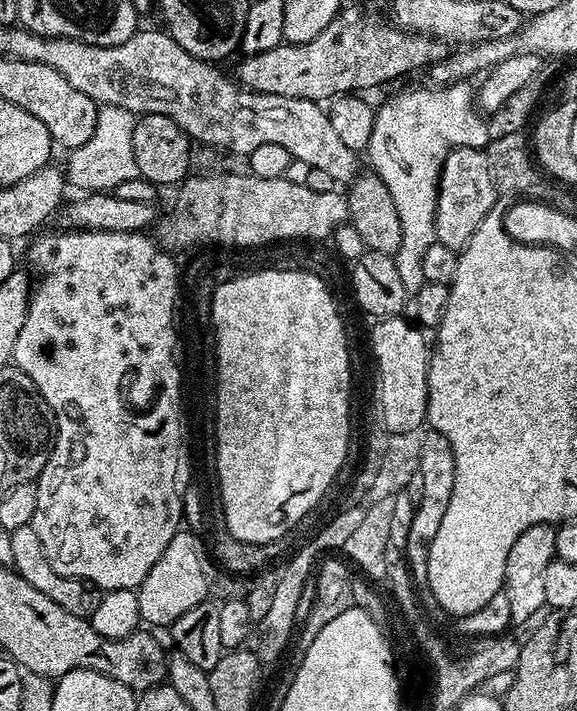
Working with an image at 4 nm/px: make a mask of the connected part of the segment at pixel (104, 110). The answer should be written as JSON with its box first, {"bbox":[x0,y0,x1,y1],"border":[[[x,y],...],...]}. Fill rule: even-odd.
{"bbox":[66,104,138,194],"border":[[[109,104],[97,107],[94,134],[90,134],[90,142],[71,149],[67,153],[68,168],[66,180],[84,194],[93,192],[111,193],[122,182],[128,182],[138,176],[134,162],[134,126],[137,117],[130,110],[122,110],[122,106]]]}

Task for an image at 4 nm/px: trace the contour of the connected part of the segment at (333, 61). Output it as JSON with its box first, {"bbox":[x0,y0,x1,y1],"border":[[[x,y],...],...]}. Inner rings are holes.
{"bbox":[234,6,449,102],"border":[[[345,6],[332,19],[330,26],[310,38],[310,42],[281,42],[274,50],[244,56],[234,76],[240,87],[251,92],[328,102],[337,96],[363,93],[363,88],[380,88],[419,68],[427,69],[449,55],[447,46],[443,39],[431,34],[414,32],[392,22],[387,24],[368,12]]]}

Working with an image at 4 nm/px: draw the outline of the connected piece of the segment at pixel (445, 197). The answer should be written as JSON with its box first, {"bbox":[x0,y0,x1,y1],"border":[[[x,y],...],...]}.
{"bbox":[436,148,498,249],"border":[[[462,148],[451,152],[445,160],[440,171],[440,189],[438,190],[438,206],[436,207],[436,235],[445,246],[459,249],[468,243],[468,239],[482,226],[482,222],[490,214],[492,208],[497,207],[498,189],[494,178],[490,174],[490,166],[487,159],[482,158],[481,153],[474,148]]]}

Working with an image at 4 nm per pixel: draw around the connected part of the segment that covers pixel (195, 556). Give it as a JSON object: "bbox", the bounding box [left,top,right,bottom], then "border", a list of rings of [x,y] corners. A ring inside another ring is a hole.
{"bbox":[136,530,209,629],"border":[[[181,530],[174,534],[174,538],[170,538],[170,546],[166,546],[162,558],[158,558],[154,566],[150,566],[150,574],[146,574],[146,578],[140,583],[136,597],[141,621],[145,625],[153,624],[148,625],[153,629],[167,629],[178,618],[182,618],[186,610],[194,610],[194,606],[209,599],[204,552],[200,549],[200,540],[194,533]]]}

